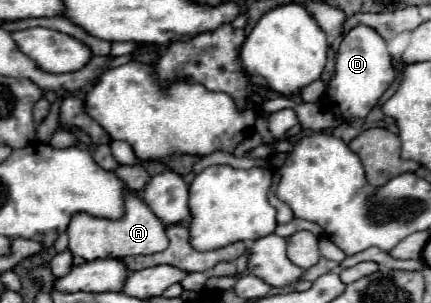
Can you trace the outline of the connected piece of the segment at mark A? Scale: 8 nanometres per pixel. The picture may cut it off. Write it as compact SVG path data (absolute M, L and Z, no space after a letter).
M124 194L124 216L118 220L94 218L90 214L78 212L72 216L68 224L68 248L74 256L82 256L84 260L96 258L122 258L122 256L136 256L136 254L156 254L168 248L168 240L164 234L164 224L150 212L144 200L134 194Z

